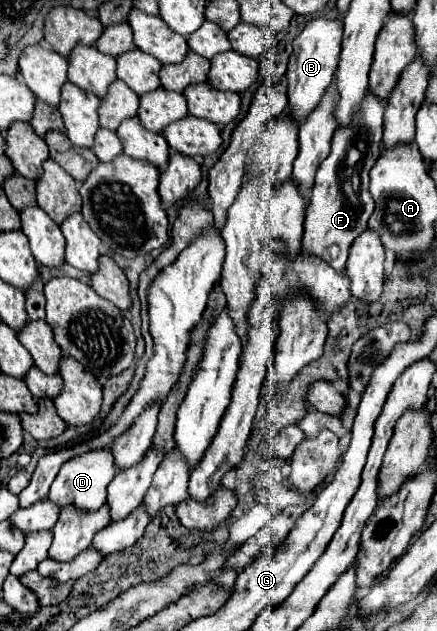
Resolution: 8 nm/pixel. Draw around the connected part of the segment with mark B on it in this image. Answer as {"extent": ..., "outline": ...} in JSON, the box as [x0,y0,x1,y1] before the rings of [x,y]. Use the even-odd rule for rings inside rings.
{"extent":[287,18,343,120],"outline":[[[313,18],[305,24],[301,34],[293,40],[293,54],[287,66],[289,80],[289,102],[295,120],[303,120],[321,100],[325,88],[333,82],[333,74],[337,70],[339,54],[341,54],[341,36],[343,36],[343,18]]]}

